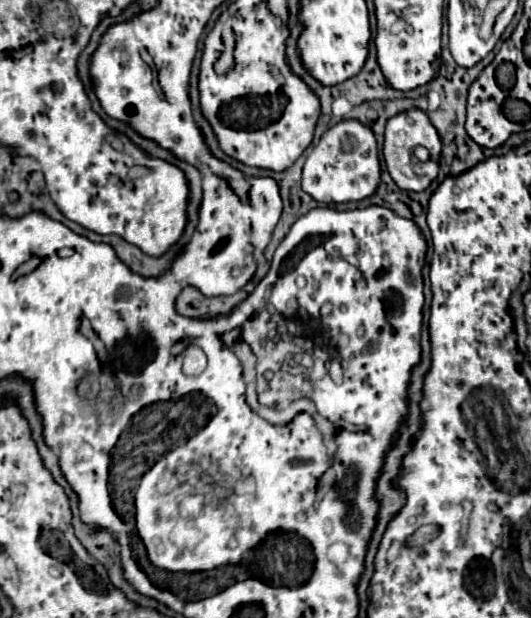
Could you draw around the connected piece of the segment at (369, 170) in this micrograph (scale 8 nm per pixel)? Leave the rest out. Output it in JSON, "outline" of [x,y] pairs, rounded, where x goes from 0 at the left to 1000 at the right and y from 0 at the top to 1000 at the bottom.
{"outline":[[[642,194],[638,201],[623,204],[578,252],[567,288],[571,307],[605,330],[676,327],[684,320],[695,320],[714,301],[714,294],[718,269],[710,249],[710,227],[699,207],[676,201],[676,194]]]}

